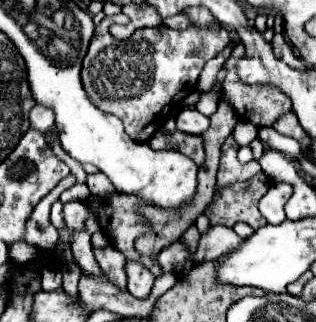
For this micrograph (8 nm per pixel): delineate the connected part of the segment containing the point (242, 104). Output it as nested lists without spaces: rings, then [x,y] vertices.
[[[238,43],[228,57],[228,75],[220,91],[228,97],[240,119],[248,119],[258,127],[270,127],[282,113],[290,111],[290,99],[272,85],[244,85],[236,73],[236,63],[244,57],[244,45]]]

